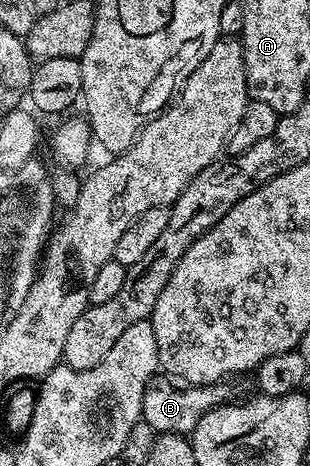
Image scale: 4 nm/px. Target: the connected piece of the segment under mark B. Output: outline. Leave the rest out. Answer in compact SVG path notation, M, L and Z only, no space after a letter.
M155 376L150 379L144 392L142 405L142 420L152 426L155 433L178 433L190 436L197 422L210 409L215 409L226 403L236 403L248 399L255 393L256 382L250 376L231 376L221 382L204 384L203 386L188 386L184 382L169 376Z

